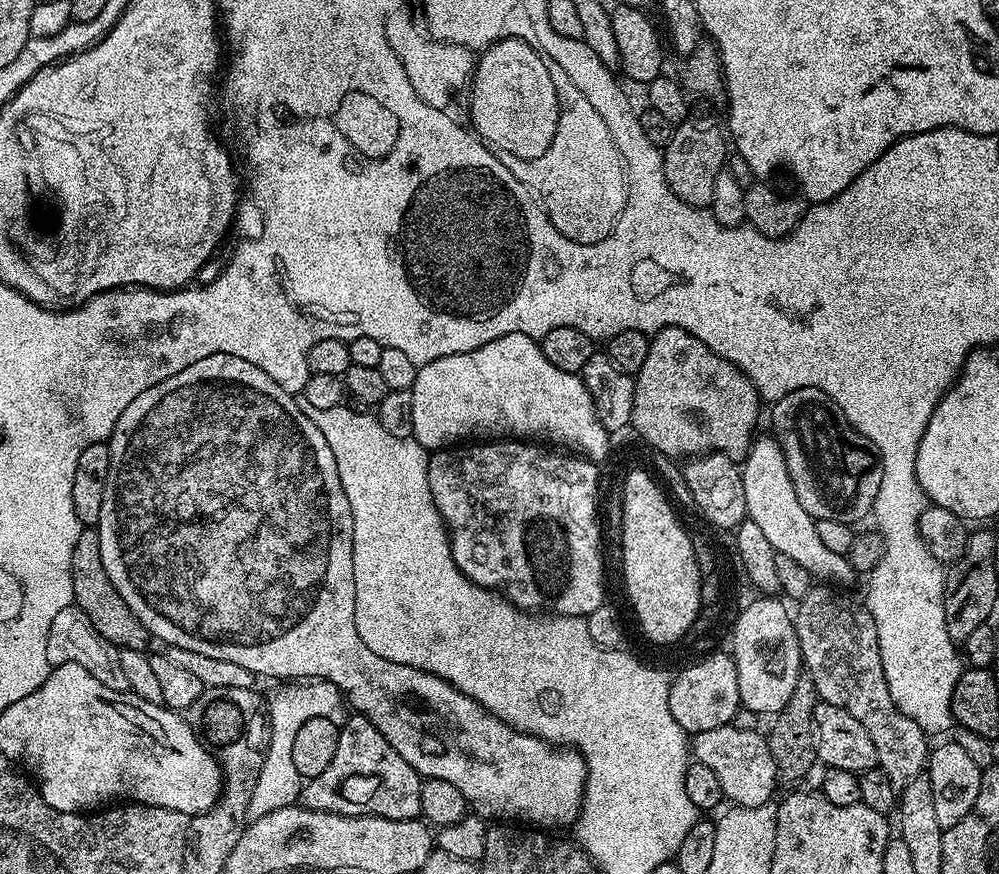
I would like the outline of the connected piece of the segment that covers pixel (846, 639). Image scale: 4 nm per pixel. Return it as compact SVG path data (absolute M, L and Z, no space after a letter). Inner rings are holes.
M814 586L806 598L795 605L794 623L803 667L806 675L814 682L817 697L823 703L846 710L846 714L858 718L858 722L866 726L866 734L870 734L870 742L874 742L877 765L887 774L890 782L906 786L925 771L930 755L929 737L920 729L918 722L914 722L914 718L906 718L906 714L894 706L894 698L890 698L890 686L886 682L886 674L882 670L882 654L878 650L878 630L867 607L863 603L855 604L836 592L839 591L828 586Z

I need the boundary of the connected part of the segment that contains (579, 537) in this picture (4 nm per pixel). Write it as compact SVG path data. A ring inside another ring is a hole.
M496 438L491 442L468 442L463 446L449 446L433 451L428 458L428 481L430 482L430 490L432 491L432 500L436 503L436 508L440 511L440 516L444 519L448 529L448 540L452 543L452 557L454 562L460 567L464 576L470 578L476 584L482 585L483 588L491 588L493 590L502 590L503 595L507 596L517 608L525 610L539 610L544 614L559 614L561 616L582 616L587 618L594 610L598 610L598 606L602 606L606 602L604 596L604 560L600 557L600 524L596 521L596 495L600 492L600 472L595 463L585 460L576 454L565 454L560 450L553 450L548 446L541 446L536 442L525 442L520 438Z

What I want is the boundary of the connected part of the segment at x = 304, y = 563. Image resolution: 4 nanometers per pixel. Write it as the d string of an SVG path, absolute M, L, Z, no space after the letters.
M221 352L210 354L210 358L202 358L198 362L194 362L194 366L186 366L186 370L178 370L178 374L166 378L166 382L158 382L158 386L150 386L150 390L142 390L142 394L138 394L138 398L134 398L134 402L130 402L130 406L126 406L126 410L122 410L112 435L108 437L106 443L110 450L110 474L106 478L106 494L102 498L102 514L98 525L102 566L106 566L106 574L110 574L110 582L114 582L114 590L118 590L118 594L122 594L122 598L126 598L126 606L130 606L130 610L134 610L134 614L140 619L142 626L146 626L149 637L156 639L157 636L164 643L164 646L182 650L194 650L194 654L206 654L206 658L226 658L226 662L238 662L238 666L246 666L246 670L250 670L257 678L277 676L277 681L280 682L299 682L309 678L328 680L331 684L340 688L346 697L347 703L351 707L352 704L356 707L353 709L368 710L364 708L372 708L370 719L382 734L382 738L386 738L386 742L390 742L390 746L394 746L394 750L398 750L398 754L402 754L402 758L406 758L406 762L410 762L410 766L414 766L414 770L419 772L421 777L442 778L442 782L450 782L453 786L458 786L458 790L462 790L462 794L468 799L471 811L477 816L484 817L485 821L523 822L525 825L535 826L540 830L556 830L556 827L564 828L567 824L568 827L575 825L580 816L580 807L584 801L584 787L588 777L588 763L584 761L579 752L569 750L564 746L557 747L557 745L549 744L548 741L542 738L520 732L517 728L511 728L510 725L502 722L490 710L482 707L477 700L462 694L462 690L450 686L450 682L446 682L429 672L418 670L414 666L402 666L398 662L386 662L386 658L378 658L378 654L374 654L374 650L370 650L370 646L366 646L366 642L362 642L362 638L358 638L358 626L354 622L354 602L356 601L354 554L352 553L354 518L350 510L350 502L346 498L346 490L342 486L342 478L338 478L338 466L334 462L334 454L330 454L330 445L326 443L326 438L322 438L322 430L318 430L318 426L314 426L314 422L310 422L310 418L306 418L306 414L302 414L297 397L291 392L282 390L282 386L278 386L278 382L274 382L274 378L270 378L270 374L262 374L262 370L258 370L258 366L250 366L250 362L246 362L242 358L234 358L230 354L222 354Z

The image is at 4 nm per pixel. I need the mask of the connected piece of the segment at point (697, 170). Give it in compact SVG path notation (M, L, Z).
M689 118L683 124L673 127L670 142L663 145L664 173L666 182L682 202L692 208L707 209L714 198L714 181L718 174L725 171L726 161L730 155L730 144L725 133L712 124L695 124Z

